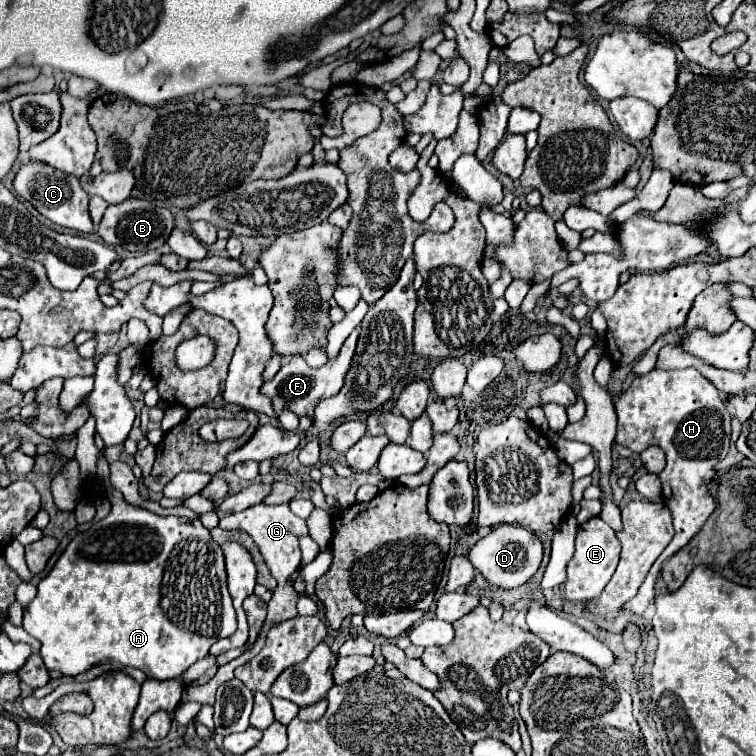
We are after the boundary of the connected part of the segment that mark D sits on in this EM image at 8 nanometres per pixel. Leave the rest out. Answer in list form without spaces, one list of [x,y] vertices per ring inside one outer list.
[[[501,524],[493,528],[485,538],[481,538],[469,552],[471,564],[485,576],[487,582],[499,588],[517,588],[537,572],[543,558],[543,544],[541,540],[521,526],[507,526]]]

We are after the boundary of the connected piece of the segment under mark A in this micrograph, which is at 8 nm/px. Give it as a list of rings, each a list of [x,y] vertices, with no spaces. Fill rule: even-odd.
[[[101,454],[99,464],[97,464],[97,476],[105,482],[107,498],[113,504],[109,516],[95,522],[87,532],[77,534],[71,540],[71,544],[65,548],[61,558],[55,562],[53,570],[37,584],[37,596],[29,604],[29,608],[25,610],[23,628],[41,642],[41,658],[43,658],[45,666],[49,670],[57,670],[57,672],[67,674],[67,676],[77,676],[77,674],[81,674],[81,672],[89,670],[91,666],[97,666],[97,664],[123,664],[123,666],[133,666],[133,668],[143,670],[149,678],[157,678],[157,680],[179,678],[189,666],[193,666],[197,660],[205,658],[209,654],[209,648],[217,640],[227,638],[237,630],[237,616],[235,616],[235,608],[233,608],[233,602],[231,602],[231,596],[229,596],[229,590],[227,590],[227,572],[225,572],[223,550],[211,538],[211,532],[201,524],[199,518],[189,520],[189,518],[183,518],[183,516],[157,516],[157,514],[153,514],[153,512],[149,512],[145,508],[127,504],[125,498],[121,496],[121,492],[111,488],[109,468],[105,468],[105,466],[107,466],[107,460]]]

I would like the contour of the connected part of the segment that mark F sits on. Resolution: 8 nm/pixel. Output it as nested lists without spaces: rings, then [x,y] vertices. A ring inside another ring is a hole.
[[[359,328],[353,330],[353,334],[345,340],[345,344],[343,344],[343,348],[341,348],[341,354],[337,356],[337,360],[335,360],[333,364],[325,364],[325,366],[319,368],[319,370],[311,370],[311,368],[305,364],[305,360],[303,360],[301,356],[297,356],[297,358],[289,360],[289,364],[285,364],[285,366],[275,374],[275,378],[271,378],[269,382],[265,382],[265,384],[261,386],[261,394],[271,400],[275,414],[281,414],[281,410],[287,408],[287,410],[295,412],[299,418],[307,416],[307,418],[311,420],[311,424],[315,426],[315,424],[317,424],[317,422],[315,422],[315,416],[313,416],[315,406],[317,406],[317,402],[319,402],[321,398],[331,398],[331,396],[335,396],[335,394],[341,390],[343,376],[345,376],[345,372],[347,372],[347,368],[349,368],[349,364],[351,364],[353,352],[355,352],[357,336],[359,336]]]

